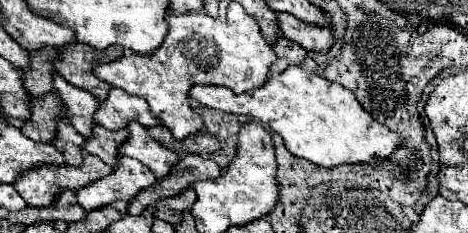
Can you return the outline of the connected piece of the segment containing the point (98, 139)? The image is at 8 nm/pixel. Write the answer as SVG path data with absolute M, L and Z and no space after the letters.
M94 126L94 136L86 140L84 152L94 154L108 166L118 166L118 146L128 140L128 130L106 130L104 126Z

